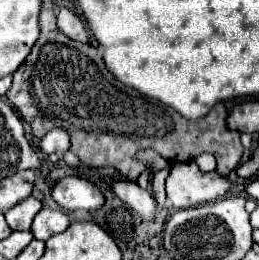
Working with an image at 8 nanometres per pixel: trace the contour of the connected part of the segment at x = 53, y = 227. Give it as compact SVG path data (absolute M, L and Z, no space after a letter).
M42 208L34 222L32 222L32 234L36 240L48 240L50 236L64 232L66 226L70 224L70 218L62 210L52 210L52 208Z

